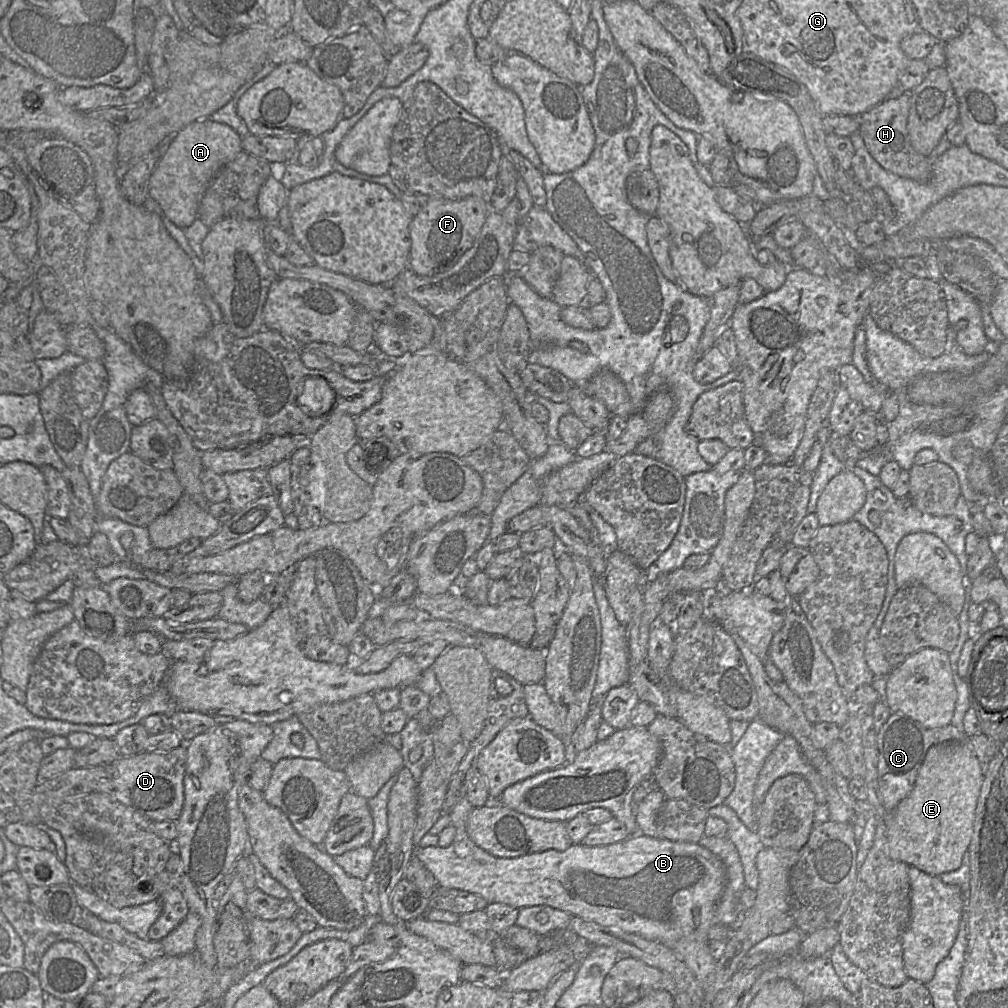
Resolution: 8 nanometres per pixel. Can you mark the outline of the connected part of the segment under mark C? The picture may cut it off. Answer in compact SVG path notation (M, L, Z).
M893 712L877 733L876 740L878 783L882 804L886 811L892 811L901 800L908 796L913 789L918 771L929 748L944 741L969 742L983 767L983 774L988 763L1003 748L1001 744L984 734L968 737L964 732L959 732L952 724L936 729L927 729L908 716Z

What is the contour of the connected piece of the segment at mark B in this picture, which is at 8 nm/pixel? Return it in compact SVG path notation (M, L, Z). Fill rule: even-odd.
M464 797L451 810L450 825L456 828L456 834L448 847L416 848L417 857L434 875L439 886L474 893L489 903L501 903L517 909L539 905L551 906L585 921L637 934L670 948L687 964L703 990L704 987L713 984L716 960L709 951L708 932L715 924L715 907L727 880L725 865L717 855L698 843L671 841L638 832L610 845L572 844L565 851L551 849L520 857L495 857L478 847L468 836L466 824L473 808L467 797Z

